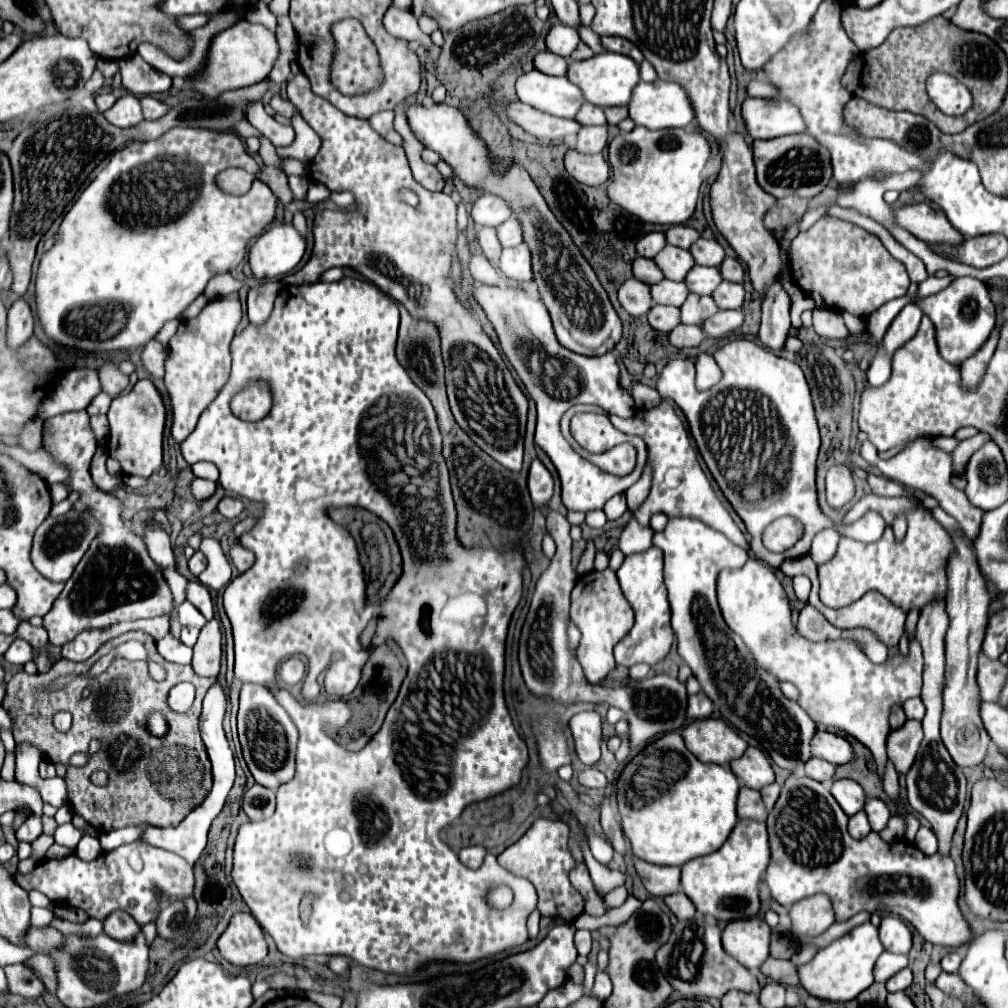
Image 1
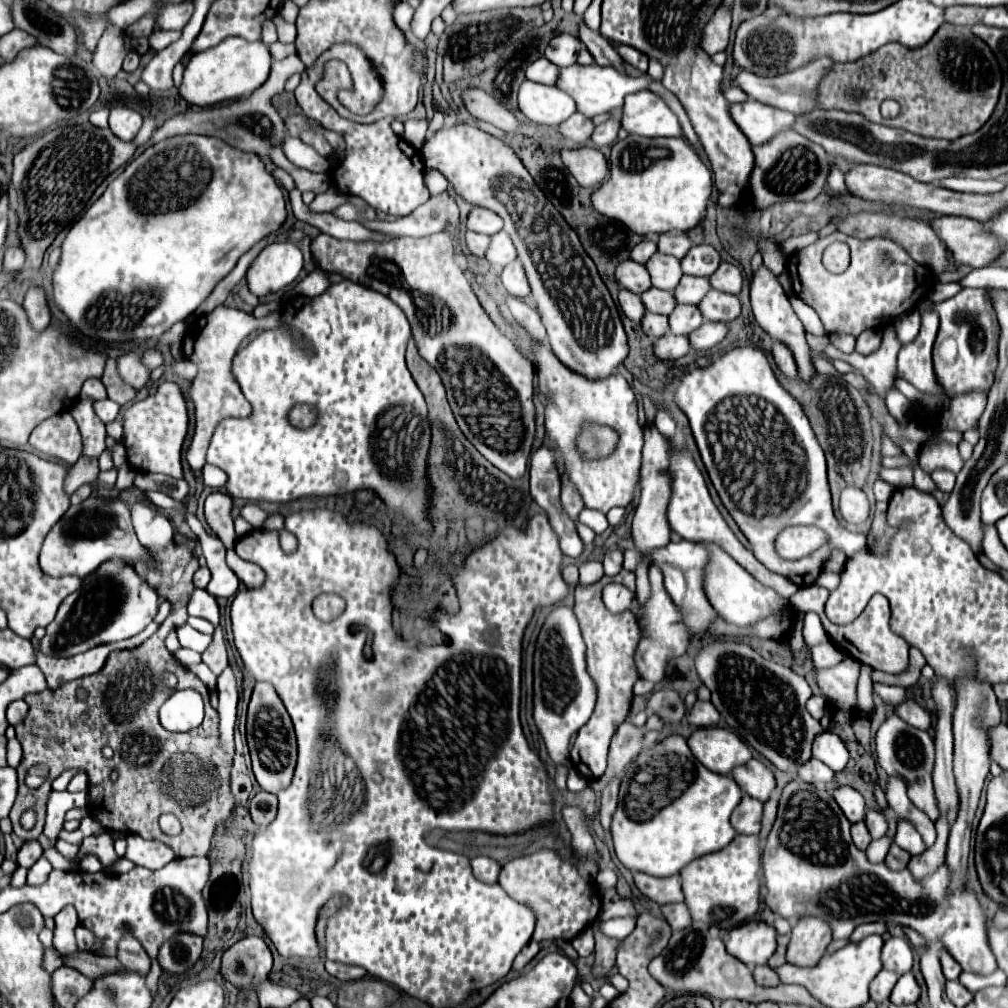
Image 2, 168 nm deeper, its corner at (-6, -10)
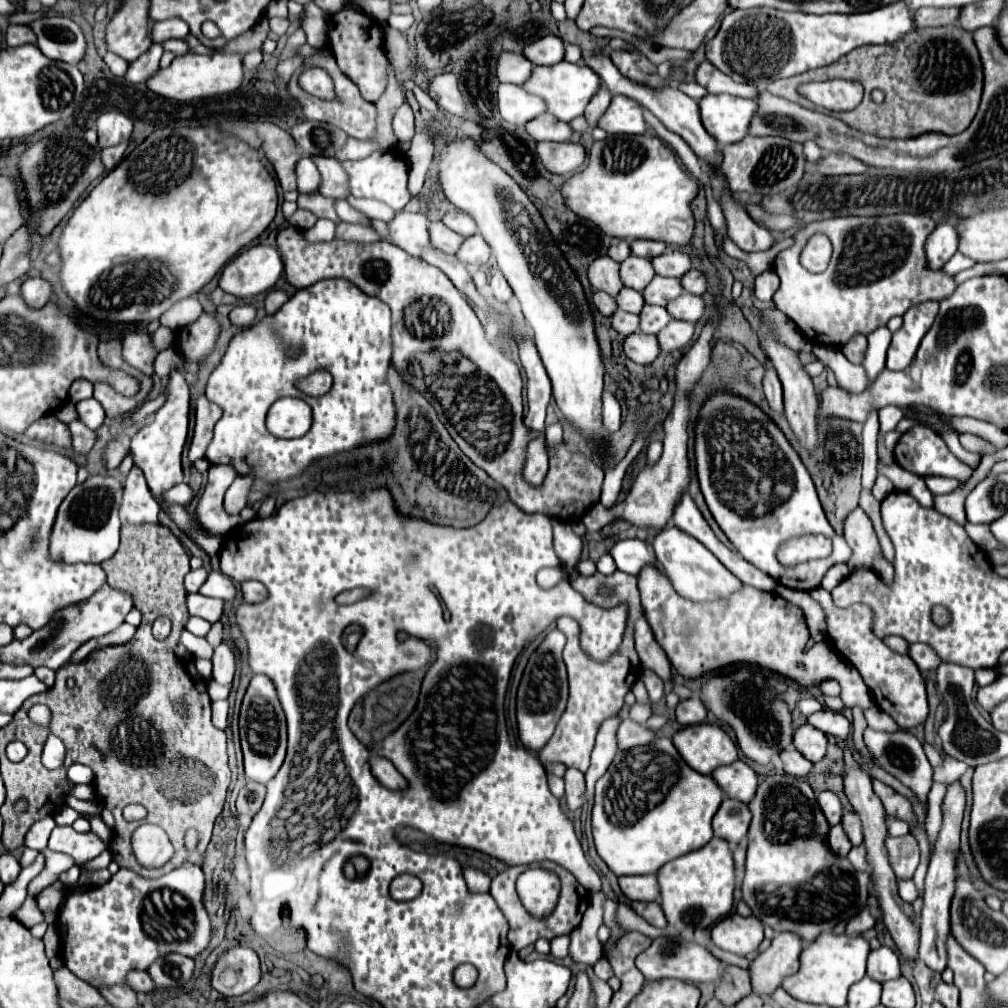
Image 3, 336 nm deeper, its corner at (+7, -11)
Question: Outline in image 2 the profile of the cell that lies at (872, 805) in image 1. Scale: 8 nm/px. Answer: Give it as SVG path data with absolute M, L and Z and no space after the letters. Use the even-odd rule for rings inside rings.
M868 811L866 817L864 817L864 823L872 835L872 839L880 839L886 835L886 829L888 829L888 823L884 819L884 815L880 811Z

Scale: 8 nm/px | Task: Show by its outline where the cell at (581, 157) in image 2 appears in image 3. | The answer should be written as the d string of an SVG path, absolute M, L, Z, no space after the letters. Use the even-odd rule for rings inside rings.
M537 142L537 152L545 168L553 174L569 178L583 168L585 148L571 142Z

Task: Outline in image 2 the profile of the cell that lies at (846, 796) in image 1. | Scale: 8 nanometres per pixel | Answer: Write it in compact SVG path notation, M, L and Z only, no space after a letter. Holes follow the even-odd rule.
M838 787L834 791L834 799L836 799L836 803L840 805L840 809L844 811L844 815L846 815L846 819L850 823L858 823L858 821L864 819L864 815L866 815L864 797L856 789L852 789L852 787Z

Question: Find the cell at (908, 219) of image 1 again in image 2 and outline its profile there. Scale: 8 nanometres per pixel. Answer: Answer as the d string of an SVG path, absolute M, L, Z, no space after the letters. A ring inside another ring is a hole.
M944 215L932 221L934 231L944 241L944 245L954 253L956 263L968 263L972 267L986 267L994 263L994 257L1002 253L1004 241L990 237L982 229L980 221L968 217Z

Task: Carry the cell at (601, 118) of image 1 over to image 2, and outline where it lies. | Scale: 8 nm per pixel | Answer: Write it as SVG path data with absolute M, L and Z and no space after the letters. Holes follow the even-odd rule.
M574 113L574 117L568 117L562 125L558 125L558 133L566 139L572 139L578 145L584 145L594 131L594 123L584 117L582 113Z

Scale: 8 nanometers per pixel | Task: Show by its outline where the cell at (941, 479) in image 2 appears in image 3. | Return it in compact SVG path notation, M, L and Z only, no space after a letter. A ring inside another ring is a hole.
M925 476L925 484L927 488L933 492L933 496L939 496L939 494L949 494L953 492L959 482L953 480L953 478L943 478L943 476Z

